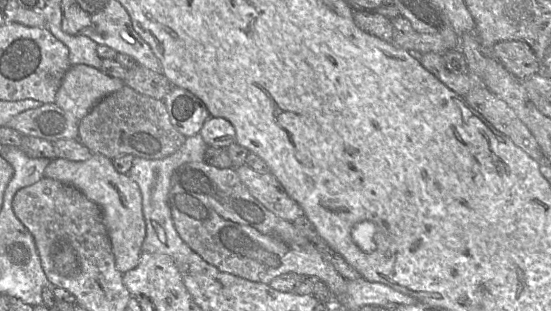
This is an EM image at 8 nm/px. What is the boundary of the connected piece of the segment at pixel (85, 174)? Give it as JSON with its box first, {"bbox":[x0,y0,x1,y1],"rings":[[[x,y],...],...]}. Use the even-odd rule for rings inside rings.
{"bbox":[44,154,146,274],"rings":[[[93,154],[86,161],[54,158],[46,166],[44,177],[76,187],[101,208],[112,244],[115,266],[122,274],[139,264],[141,247],[146,236],[146,222],[140,188],[128,174],[119,173],[110,158],[102,154]]]}

